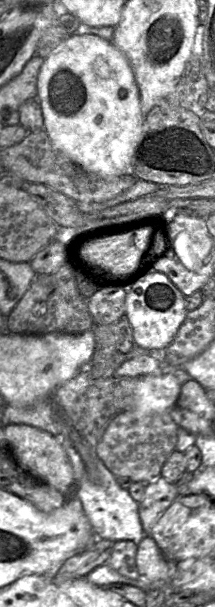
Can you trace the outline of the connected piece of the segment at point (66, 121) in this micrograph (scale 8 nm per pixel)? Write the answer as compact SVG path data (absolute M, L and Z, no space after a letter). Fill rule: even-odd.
M94 34L69 35L43 61L37 100L52 144L84 171L105 177L133 174L145 115L133 69L113 42Z

